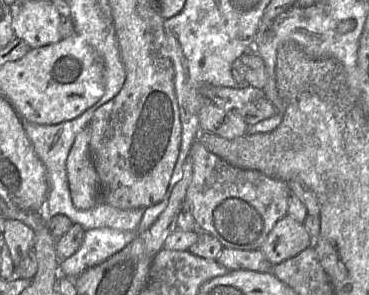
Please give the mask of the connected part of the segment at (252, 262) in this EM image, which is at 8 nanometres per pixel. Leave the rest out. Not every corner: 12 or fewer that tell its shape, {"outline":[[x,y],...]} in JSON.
{"outline":[[223,248],[216,261],[229,271],[268,273],[260,250]]}

